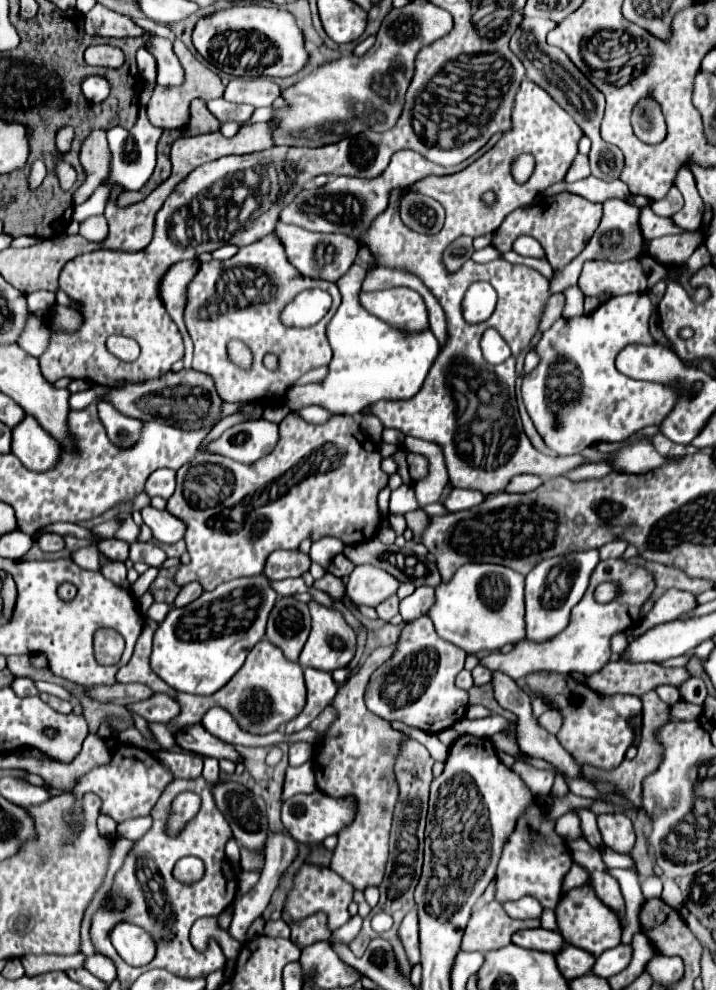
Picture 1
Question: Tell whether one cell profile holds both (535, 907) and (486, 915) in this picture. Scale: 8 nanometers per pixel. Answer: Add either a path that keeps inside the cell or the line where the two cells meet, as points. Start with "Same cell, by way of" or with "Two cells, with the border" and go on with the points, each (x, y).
Two cells, with the border (503, 905), (505, 912), (507, 912), (507, 914), (511, 918), (520, 921), (540, 919)

